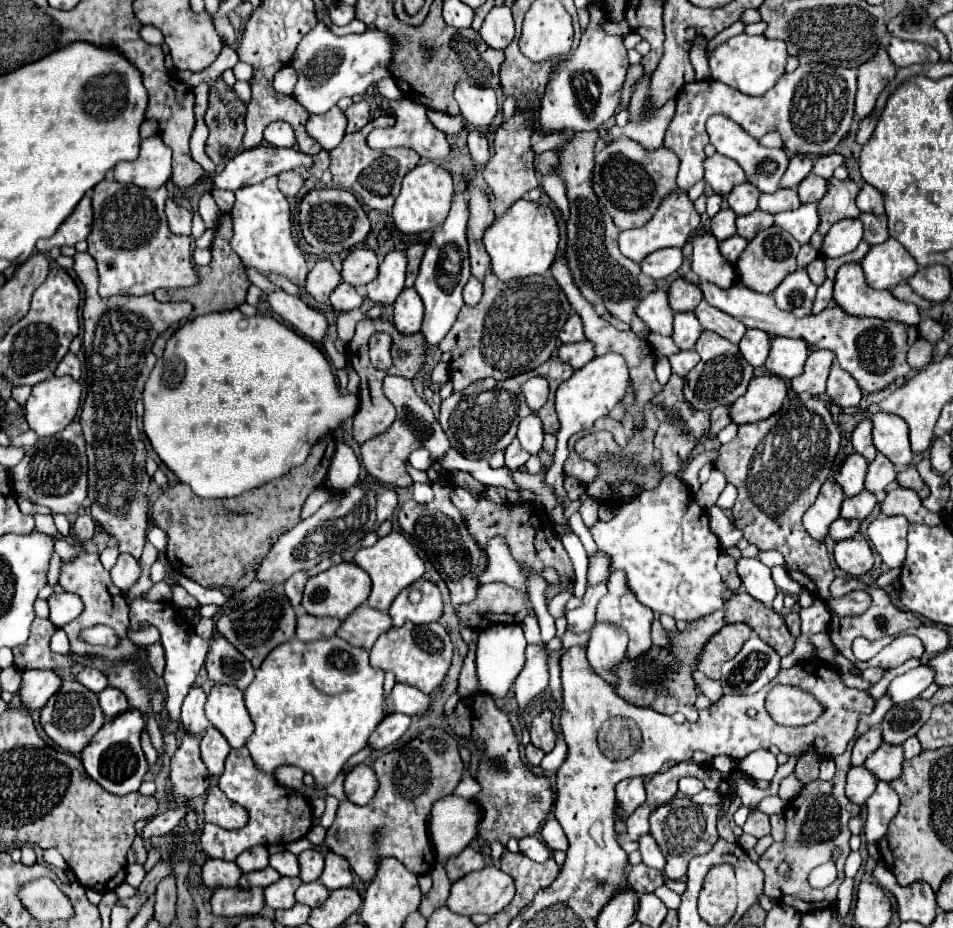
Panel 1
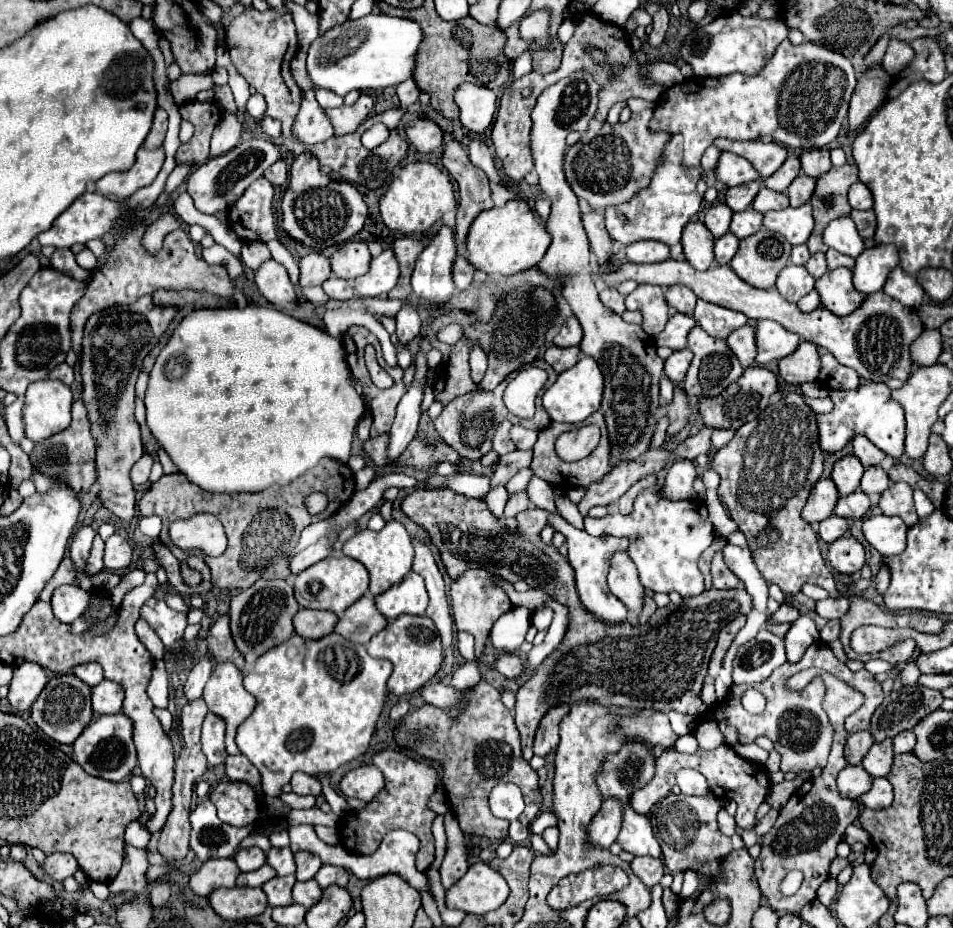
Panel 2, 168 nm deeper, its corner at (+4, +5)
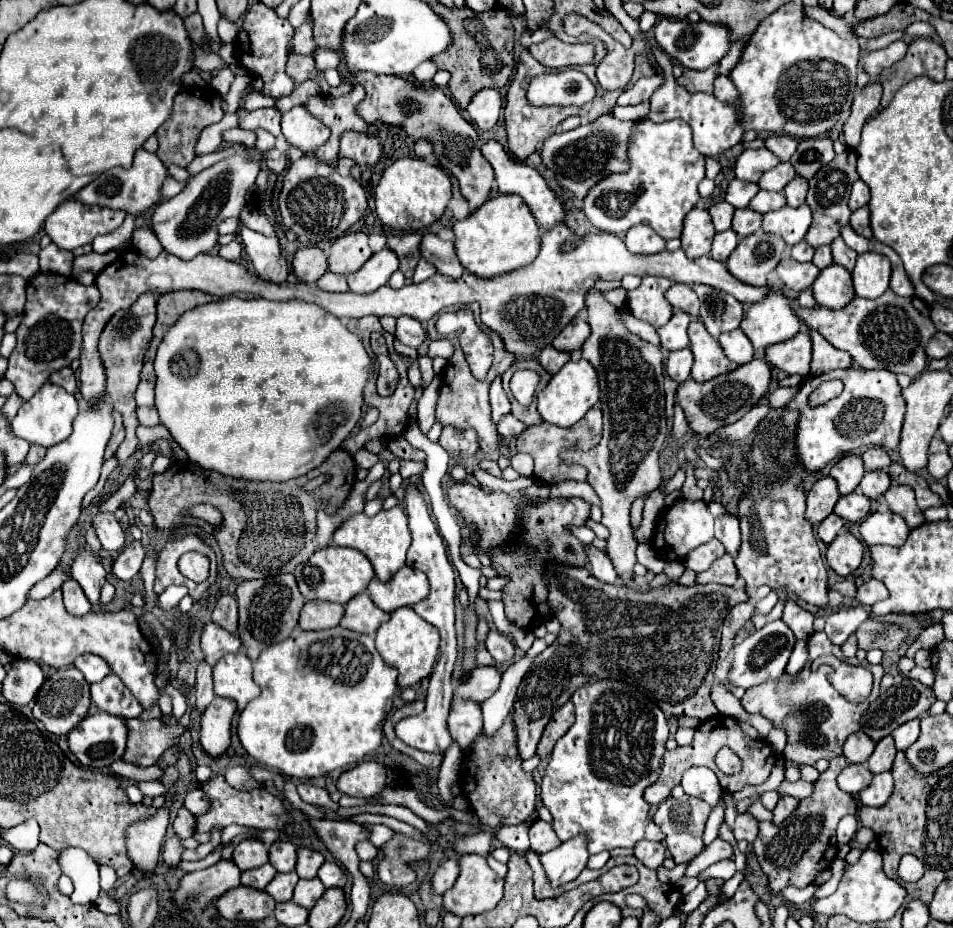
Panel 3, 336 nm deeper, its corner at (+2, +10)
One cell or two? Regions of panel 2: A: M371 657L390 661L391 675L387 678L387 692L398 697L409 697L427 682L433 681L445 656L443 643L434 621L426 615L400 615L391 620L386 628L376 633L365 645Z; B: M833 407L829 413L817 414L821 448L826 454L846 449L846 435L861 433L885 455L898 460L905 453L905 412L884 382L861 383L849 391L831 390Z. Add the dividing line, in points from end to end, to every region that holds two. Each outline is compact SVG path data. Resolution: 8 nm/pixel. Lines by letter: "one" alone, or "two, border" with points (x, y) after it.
A: one
B: one

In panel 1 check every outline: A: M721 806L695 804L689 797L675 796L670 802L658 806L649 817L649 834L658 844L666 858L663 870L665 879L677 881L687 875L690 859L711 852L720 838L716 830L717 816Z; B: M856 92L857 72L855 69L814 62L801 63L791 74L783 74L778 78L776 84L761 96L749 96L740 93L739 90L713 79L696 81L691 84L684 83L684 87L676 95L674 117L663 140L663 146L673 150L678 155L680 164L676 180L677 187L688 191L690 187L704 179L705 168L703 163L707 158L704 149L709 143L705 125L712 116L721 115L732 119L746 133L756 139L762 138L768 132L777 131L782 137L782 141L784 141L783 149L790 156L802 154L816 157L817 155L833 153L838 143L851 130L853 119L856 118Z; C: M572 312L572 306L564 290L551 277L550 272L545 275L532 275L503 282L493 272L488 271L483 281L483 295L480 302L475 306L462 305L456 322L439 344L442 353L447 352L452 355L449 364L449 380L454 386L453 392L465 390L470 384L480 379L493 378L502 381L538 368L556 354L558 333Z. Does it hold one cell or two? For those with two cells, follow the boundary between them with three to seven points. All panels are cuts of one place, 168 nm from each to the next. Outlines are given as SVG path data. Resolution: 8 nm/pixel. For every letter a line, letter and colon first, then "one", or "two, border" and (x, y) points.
A: one
B: one
C: one

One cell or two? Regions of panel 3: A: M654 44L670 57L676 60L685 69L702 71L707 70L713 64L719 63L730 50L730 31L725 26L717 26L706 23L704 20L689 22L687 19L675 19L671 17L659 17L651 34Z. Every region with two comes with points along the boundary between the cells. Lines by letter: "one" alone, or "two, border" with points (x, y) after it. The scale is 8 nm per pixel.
A: one

